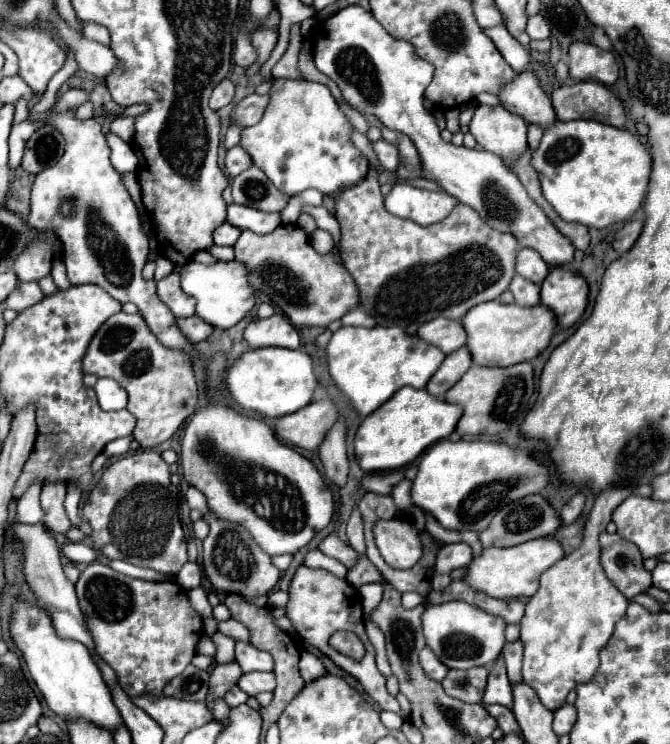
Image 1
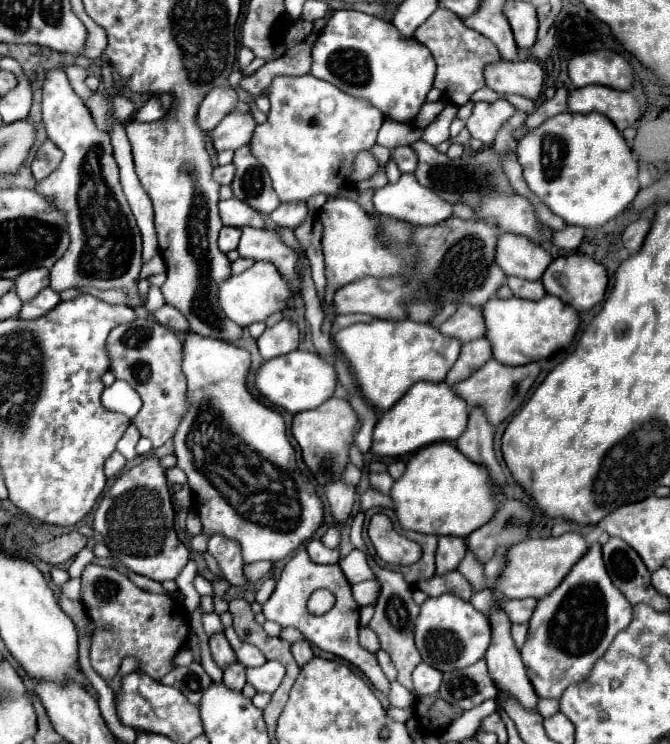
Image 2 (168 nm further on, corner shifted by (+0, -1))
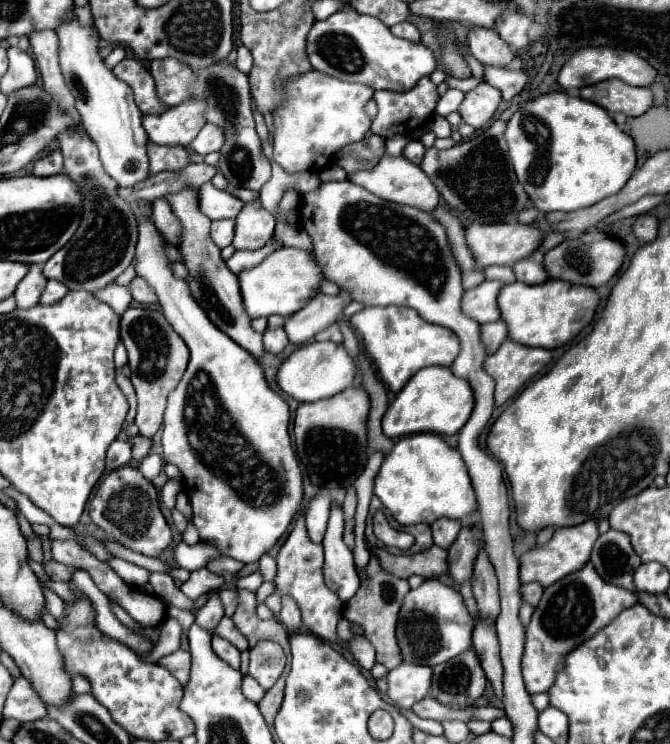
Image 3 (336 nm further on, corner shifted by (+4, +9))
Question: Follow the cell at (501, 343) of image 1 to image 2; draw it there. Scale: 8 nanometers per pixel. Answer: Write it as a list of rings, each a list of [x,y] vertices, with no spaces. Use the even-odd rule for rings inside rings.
[[[546,295],[540,301],[524,301],[518,297],[490,299],[482,307],[482,317],[486,327],[484,337],[492,347],[492,359],[504,365],[526,365],[532,361],[542,361],[554,351],[568,347],[578,329],[578,313],[552,295]]]

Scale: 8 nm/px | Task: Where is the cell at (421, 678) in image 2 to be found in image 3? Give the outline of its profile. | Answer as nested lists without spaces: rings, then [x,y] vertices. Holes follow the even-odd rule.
[[[402,663],[398,668],[388,671],[388,697],[394,705],[410,709],[416,701],[428,695],[432,683],[432,669],[426,665]]]

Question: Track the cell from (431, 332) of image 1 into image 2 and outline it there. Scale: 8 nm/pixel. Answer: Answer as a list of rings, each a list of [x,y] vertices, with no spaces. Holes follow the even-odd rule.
[[[460,305],[458,311],[438,327],[438,331],[442,335],[458,339],[460,343],[468,343],[484,335],[484,323],[480,317],[480,307]]]

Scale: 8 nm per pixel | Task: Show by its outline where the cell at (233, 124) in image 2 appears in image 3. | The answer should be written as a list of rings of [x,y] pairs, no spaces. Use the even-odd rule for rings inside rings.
[[[204,125],[202,127],[202,131],[198,133],[198,137],[192,141],[192,151],[194,153],[198,153],[198,155],[208,155],[208,153],[212,153],[212,151],[218,151],[220,147],[222,147],[222,143],[224,143],[224,133],[222,133],[222,129],[218,129],[216,125]]]

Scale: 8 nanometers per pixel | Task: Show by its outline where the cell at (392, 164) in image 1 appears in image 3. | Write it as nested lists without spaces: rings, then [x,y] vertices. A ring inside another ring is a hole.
[[[412,139],[412,141],[406,145],[406,149],[404,149],[404,157],[408,157],[412,163],[420,165],[420,161],[422,161],[422,157],[424,157],[424,151],[426,151],[426,147],[424,147],[420,141]]]

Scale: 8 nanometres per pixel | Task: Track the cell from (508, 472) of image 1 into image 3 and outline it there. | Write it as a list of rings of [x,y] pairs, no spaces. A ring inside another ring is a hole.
[[[432,433],[402,437],[394,445],[374,477],[374,495],[400,525],[432,523],[440,517],[464,521],[478,509],[476,493],[460,453],[452,449],[440,435]]]

